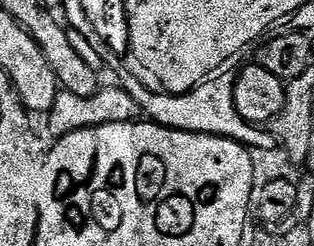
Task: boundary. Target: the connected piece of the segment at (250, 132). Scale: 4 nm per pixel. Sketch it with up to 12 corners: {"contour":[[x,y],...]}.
{"contour":[[221,71],[189,92],[157,90],[124,72],[118,84],[163,128],[225,136],[272,152],[278,137],[236,109]]}

